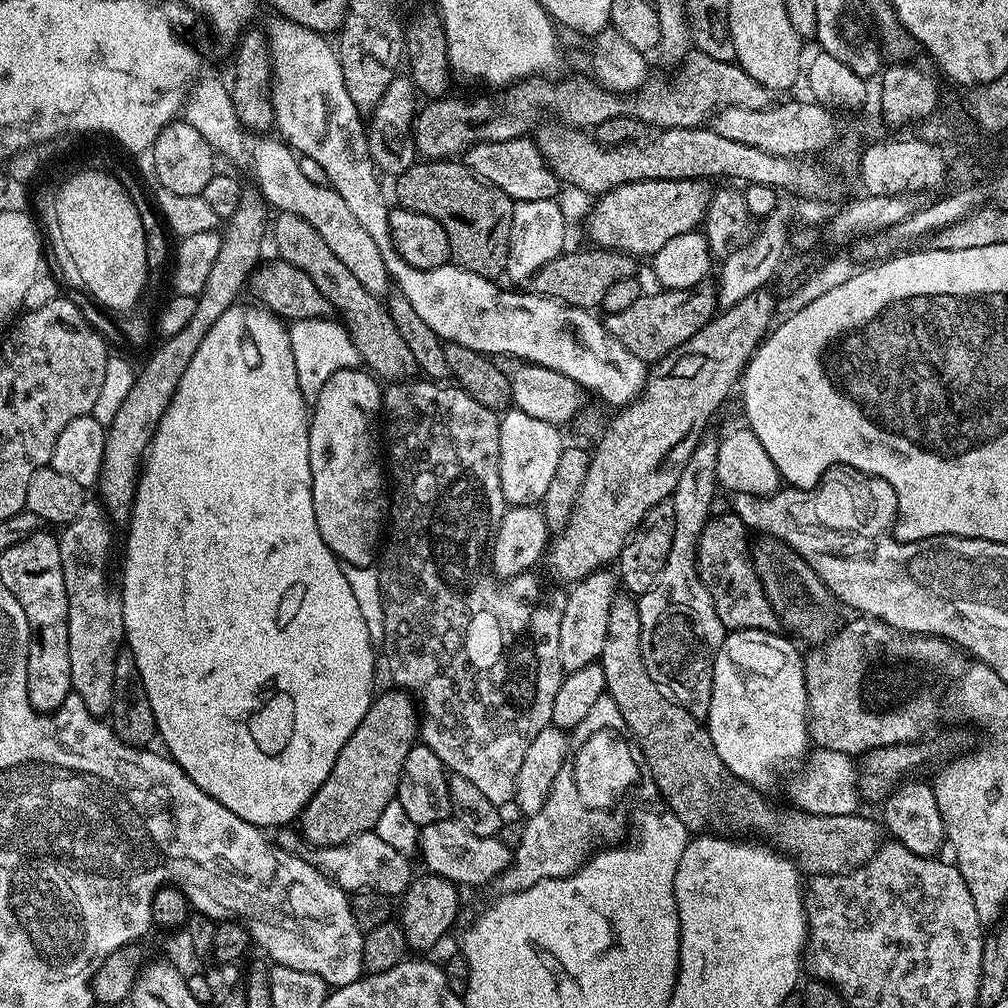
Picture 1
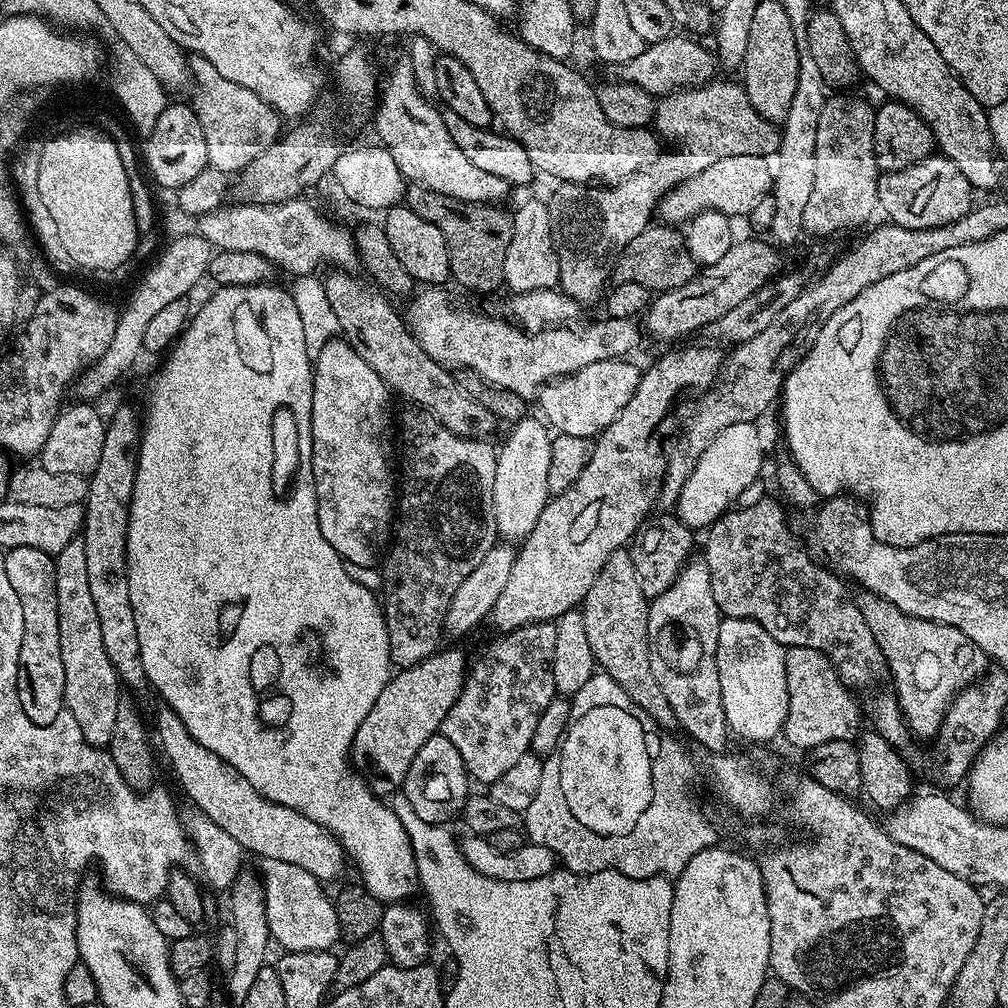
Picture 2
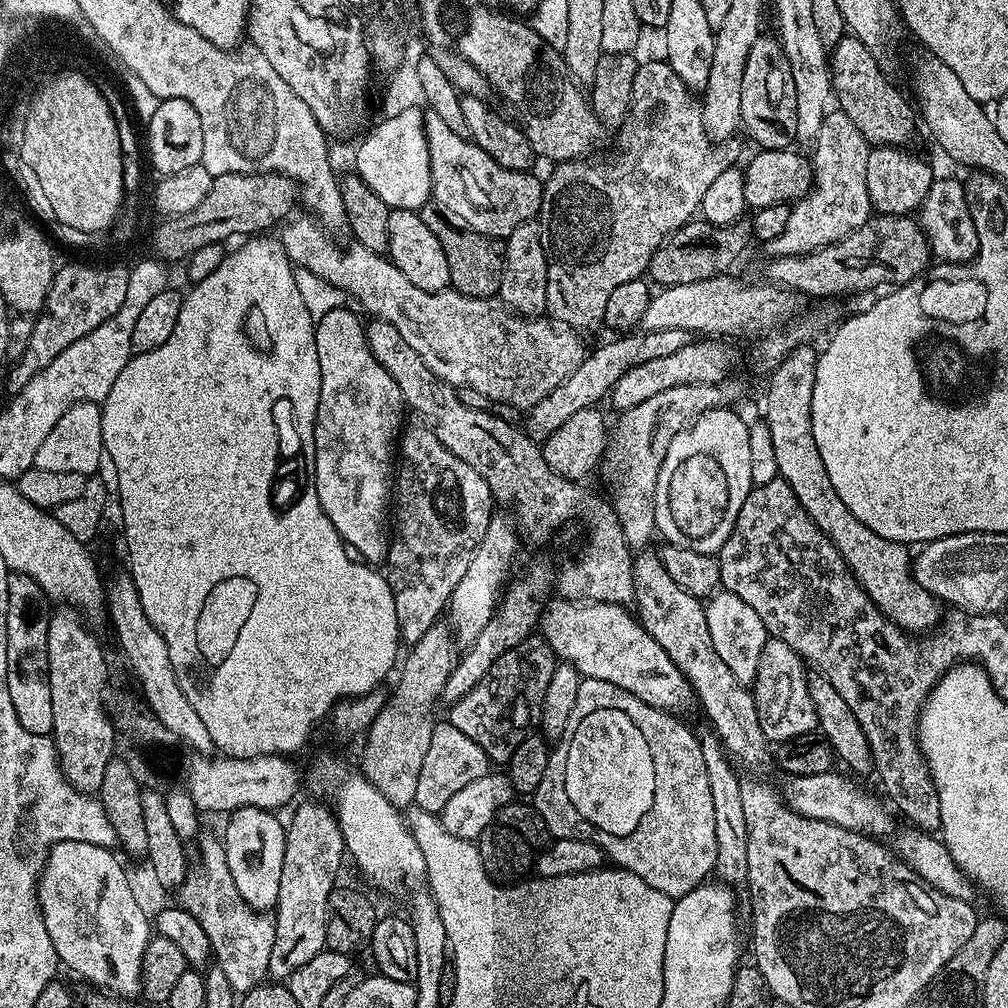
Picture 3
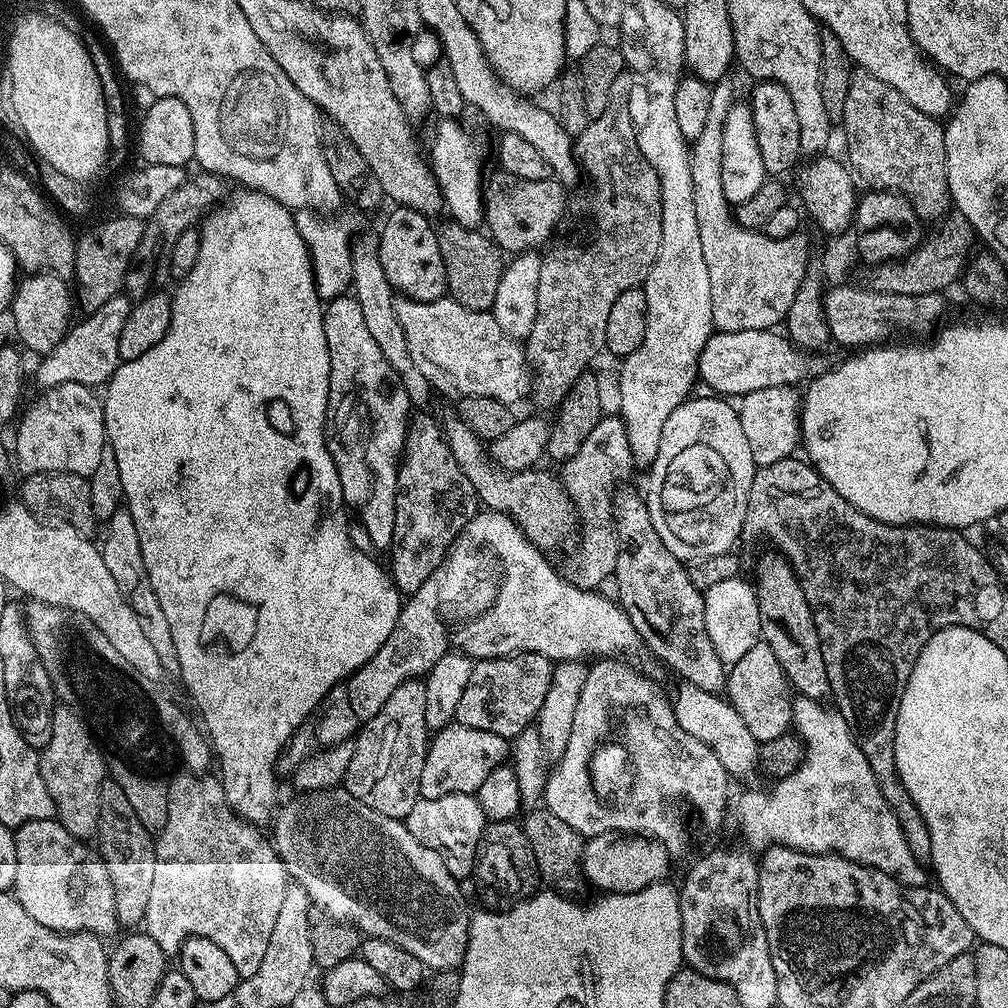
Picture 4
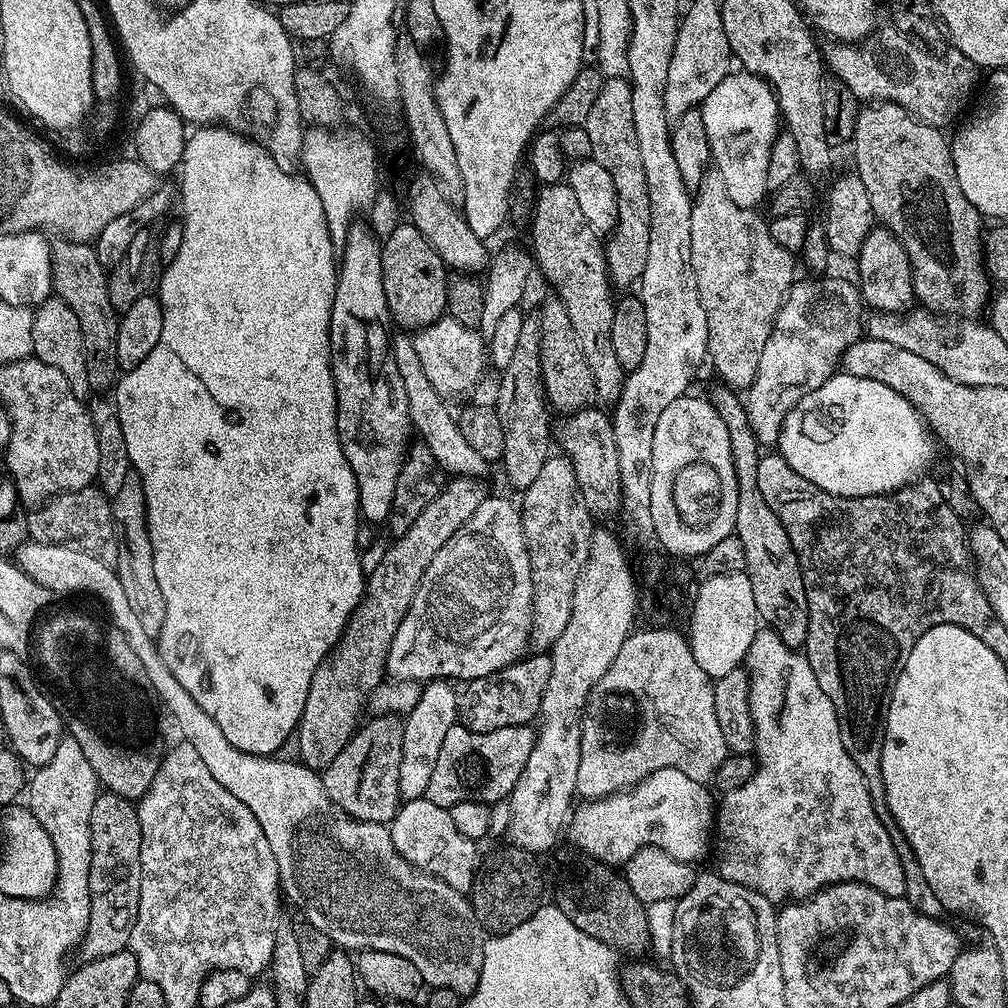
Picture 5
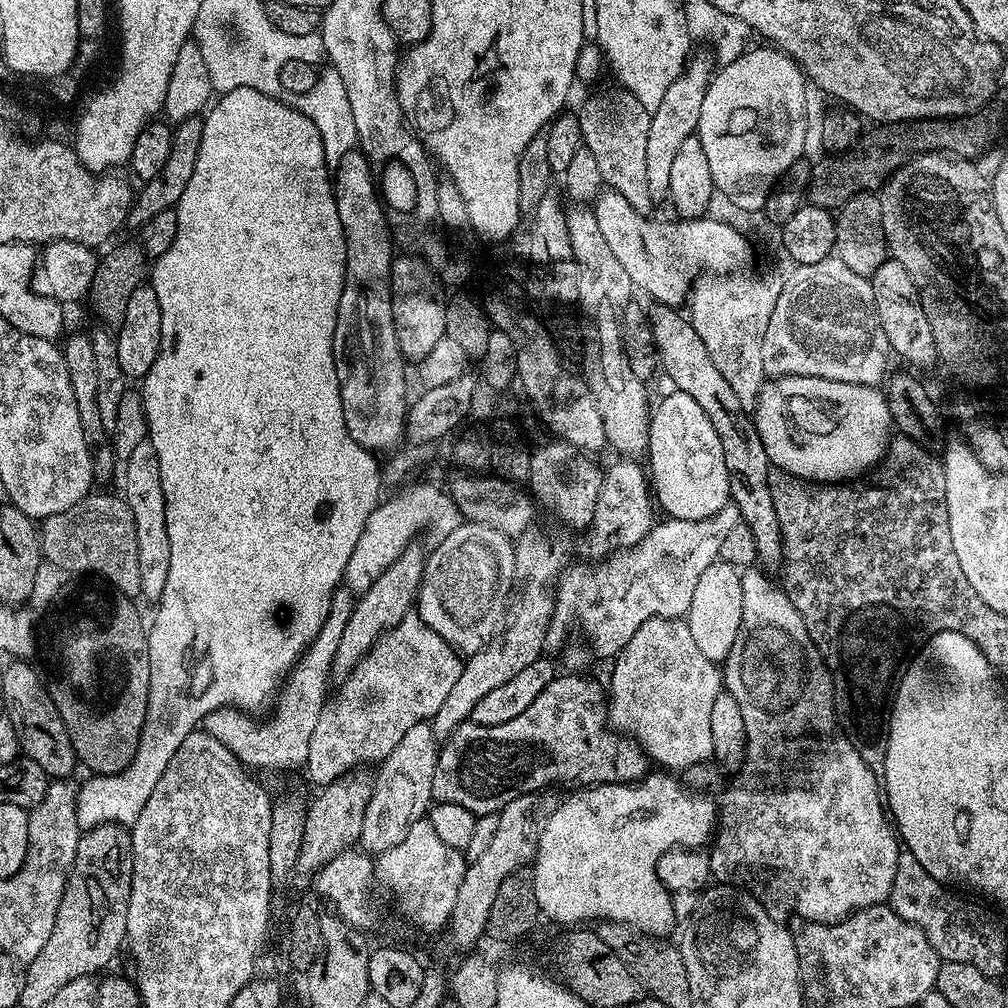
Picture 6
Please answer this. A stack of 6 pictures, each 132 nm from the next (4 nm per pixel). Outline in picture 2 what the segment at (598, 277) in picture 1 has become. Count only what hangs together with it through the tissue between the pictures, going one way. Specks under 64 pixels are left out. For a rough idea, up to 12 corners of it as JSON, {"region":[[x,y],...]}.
{"region":[[650,226],[619,249],[615,283],[659,294],[696,276],[683,231]]}

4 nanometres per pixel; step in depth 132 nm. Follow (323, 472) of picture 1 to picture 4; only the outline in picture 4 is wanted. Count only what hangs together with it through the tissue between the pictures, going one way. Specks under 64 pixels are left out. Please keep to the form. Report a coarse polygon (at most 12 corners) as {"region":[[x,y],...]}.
{"region":[[345,294],[324,304],[328,453],[391,549],[410,401]]}

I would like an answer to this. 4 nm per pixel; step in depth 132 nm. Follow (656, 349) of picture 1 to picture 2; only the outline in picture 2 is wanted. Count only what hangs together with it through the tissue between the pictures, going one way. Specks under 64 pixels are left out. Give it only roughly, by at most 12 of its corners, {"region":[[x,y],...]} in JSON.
{"region":[[737,239],[646,309],[647,335],[683,341],[786,268],[767,239]]}

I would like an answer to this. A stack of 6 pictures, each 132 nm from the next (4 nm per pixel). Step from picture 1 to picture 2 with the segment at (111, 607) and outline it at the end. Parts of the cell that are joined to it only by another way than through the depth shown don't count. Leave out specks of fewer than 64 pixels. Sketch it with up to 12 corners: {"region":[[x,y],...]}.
{"region":[[83,539],[55,553],[64,707],[104,750],[122,685]]}

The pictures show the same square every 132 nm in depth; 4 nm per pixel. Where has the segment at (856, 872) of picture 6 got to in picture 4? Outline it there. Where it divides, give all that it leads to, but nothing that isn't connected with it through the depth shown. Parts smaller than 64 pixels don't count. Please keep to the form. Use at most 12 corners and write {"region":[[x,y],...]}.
{"region":[[792,701],[802,766],[744,792],[752,850],[830,852],[925,887],[846,718]]}

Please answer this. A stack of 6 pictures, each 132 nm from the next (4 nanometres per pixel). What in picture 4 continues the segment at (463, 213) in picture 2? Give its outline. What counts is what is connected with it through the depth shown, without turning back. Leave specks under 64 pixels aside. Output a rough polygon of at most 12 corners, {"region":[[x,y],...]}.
{"region":[[455,222],[436,233],[447,295],[489,311],[505,253]]}

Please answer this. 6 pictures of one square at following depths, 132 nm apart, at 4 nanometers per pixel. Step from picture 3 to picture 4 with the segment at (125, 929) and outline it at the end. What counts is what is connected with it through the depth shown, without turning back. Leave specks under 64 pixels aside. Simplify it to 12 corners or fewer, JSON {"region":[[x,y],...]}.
{"region":[[56,818],[15,829],[11,891],[51,932],[118,928],[99,851]]}

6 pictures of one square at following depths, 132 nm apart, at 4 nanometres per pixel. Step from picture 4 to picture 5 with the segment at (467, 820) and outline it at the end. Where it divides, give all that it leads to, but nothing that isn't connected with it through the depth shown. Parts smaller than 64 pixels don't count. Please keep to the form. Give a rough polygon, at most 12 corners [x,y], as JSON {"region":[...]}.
{"region":[[404,800],[390,823],[406,862],[471,893],[477,841],[449,809]]}

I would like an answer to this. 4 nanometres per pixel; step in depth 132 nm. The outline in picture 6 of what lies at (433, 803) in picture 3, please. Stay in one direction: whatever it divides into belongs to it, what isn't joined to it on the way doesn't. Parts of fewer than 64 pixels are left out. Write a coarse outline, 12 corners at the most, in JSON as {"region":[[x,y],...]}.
{"region":[[560,674],[518,718],[460,724],[433,801],[514,798],[649,775],[603,683]]}

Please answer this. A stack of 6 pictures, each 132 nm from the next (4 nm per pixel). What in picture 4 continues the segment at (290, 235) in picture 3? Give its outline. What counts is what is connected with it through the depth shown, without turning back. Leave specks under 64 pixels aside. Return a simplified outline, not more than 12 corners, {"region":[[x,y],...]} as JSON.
{"region":[[400,298],[414,366],[439,395],[529,395],[491,311]]}

